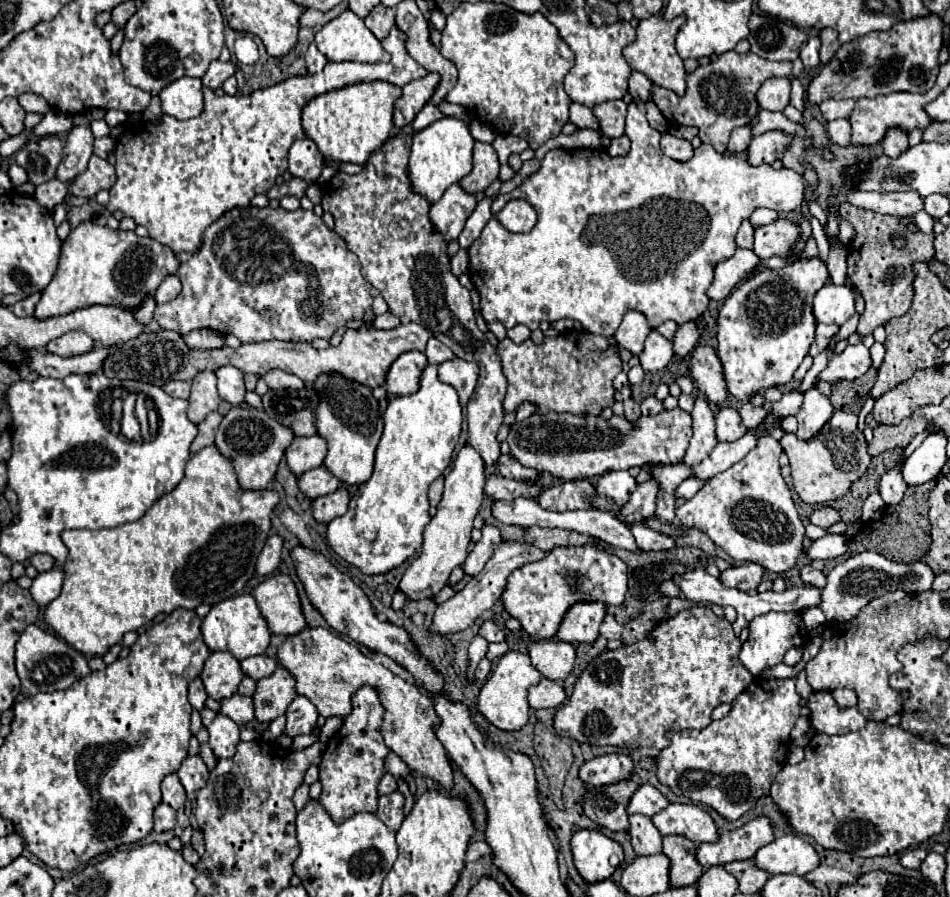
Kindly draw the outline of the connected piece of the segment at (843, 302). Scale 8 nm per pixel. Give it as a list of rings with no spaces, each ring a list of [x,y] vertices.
[[[828,282],[814,296],[812,314],[816,322],[842,326],[854,312],[854,294],[846,286],[836,286]]]

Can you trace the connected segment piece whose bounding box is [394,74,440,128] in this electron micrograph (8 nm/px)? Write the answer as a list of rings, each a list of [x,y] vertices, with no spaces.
[[[428,74],[424,78],[412,80],[402,88],[402,98],[396,100],[394,106],[394,126],[404,128],[410,124],[422,106],[432,98],[436,86],[440,82],[440,74]]]

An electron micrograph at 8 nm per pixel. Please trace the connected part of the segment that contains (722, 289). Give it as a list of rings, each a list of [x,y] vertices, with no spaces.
[[[738,248],[732,258],[716,264],[714,268],[714,280],[708,288],[707,295],[710,300],[724,300],[758,264],[758,256],[754,250]]]

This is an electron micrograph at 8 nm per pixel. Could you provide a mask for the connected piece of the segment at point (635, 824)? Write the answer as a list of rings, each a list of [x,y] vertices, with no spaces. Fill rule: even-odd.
[[[632,814],[628,836],[630,836],[636,856],[648,856],[648,854],[662,852],[662,834],[656,830],[656,826],[652,824],[648,816]]]

